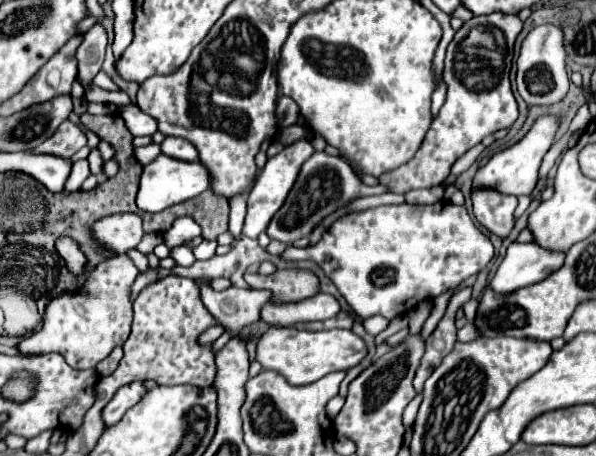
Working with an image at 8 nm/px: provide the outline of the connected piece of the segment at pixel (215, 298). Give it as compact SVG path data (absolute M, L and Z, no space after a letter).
M202 283L199 287L200 297L204 307L216 319L224 331L232 333L232 339L240 335L240 331L260 319L260 309L270 299L268 291L254 291L254 289L238 289L228 287L226 291L212 291L210 285Z

